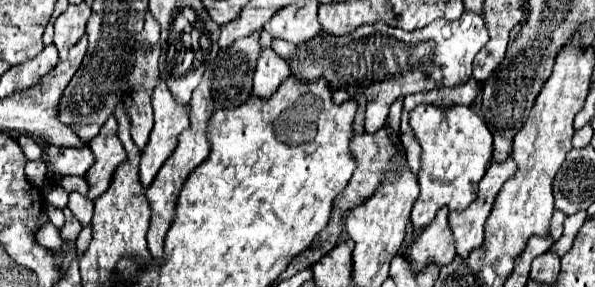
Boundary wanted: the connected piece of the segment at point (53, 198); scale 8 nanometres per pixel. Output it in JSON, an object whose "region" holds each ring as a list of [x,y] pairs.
{"region":[[[56,186],[56,188],[52,188],[52,190],[46,194],[46,200],[48,200],[50,204],[54,204],[56,208],[64,210],[64,208],[68,206],[68,192],[62,190],[60,186]]]}

